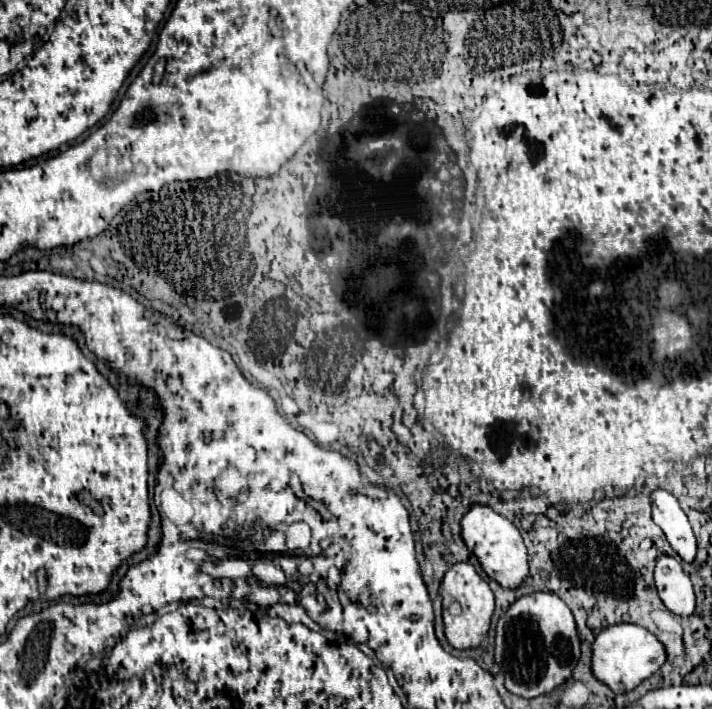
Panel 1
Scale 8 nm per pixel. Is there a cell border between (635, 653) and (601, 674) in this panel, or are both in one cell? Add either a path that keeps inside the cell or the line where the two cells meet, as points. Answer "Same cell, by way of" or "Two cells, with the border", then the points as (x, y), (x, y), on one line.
Same cell, by way of (630, 657), (618, 659)

